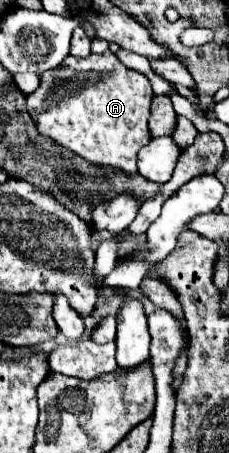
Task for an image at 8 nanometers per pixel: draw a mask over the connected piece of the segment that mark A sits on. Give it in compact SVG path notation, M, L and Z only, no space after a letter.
M91 53L85 59L69 55L61 67L41 75L39 87L27 95L27 113L41 135L71 149L87 163L135 173L137 153L151 141L147 125L151 99L149 79L135 69L127 69L115 53Z

